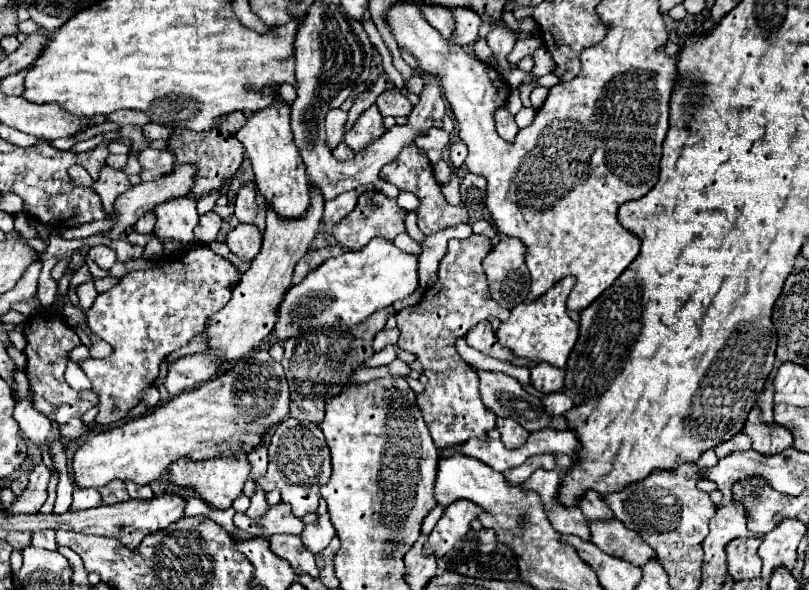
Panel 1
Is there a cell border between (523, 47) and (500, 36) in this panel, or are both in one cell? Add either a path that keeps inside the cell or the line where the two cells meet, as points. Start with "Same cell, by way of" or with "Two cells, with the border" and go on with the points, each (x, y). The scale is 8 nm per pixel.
Two cells, with the border (517, 40), (514, 49), (510, 52), (510, 54), (508, 54), (508, 56), (506, 56), (506, 60), (510, 64), (517, 66)

